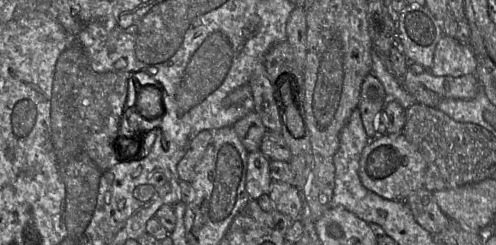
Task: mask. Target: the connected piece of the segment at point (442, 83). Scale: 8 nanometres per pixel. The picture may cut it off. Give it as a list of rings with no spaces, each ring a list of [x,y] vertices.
[[[426,70],[416,74],[416,81],[442,98],[472,99],[480,88],[474,73],[458,77],[436,76]]]

